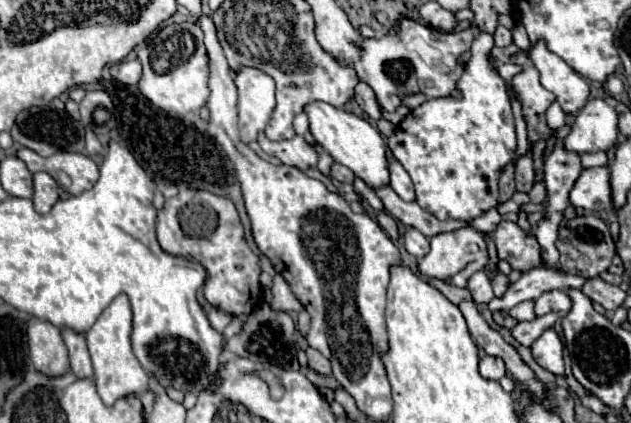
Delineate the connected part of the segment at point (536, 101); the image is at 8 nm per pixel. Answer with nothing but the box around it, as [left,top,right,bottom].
[512,63,554,141]

